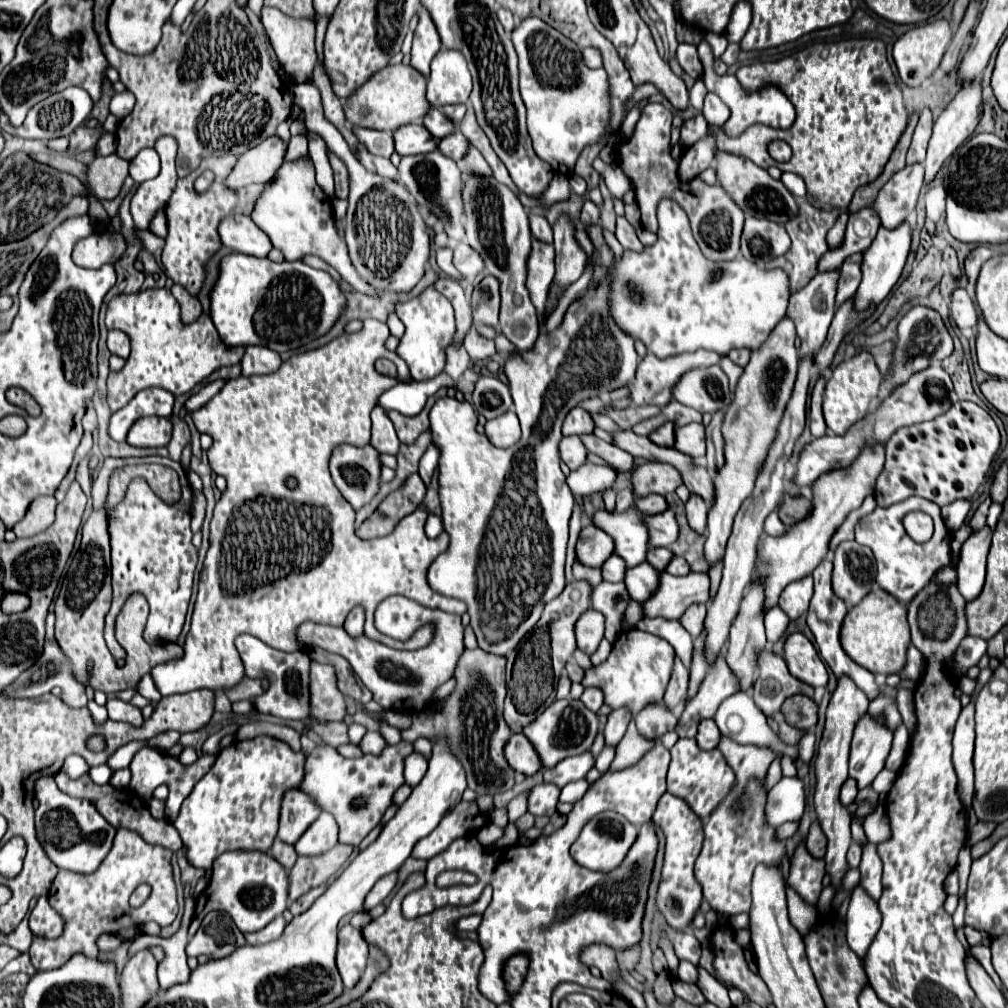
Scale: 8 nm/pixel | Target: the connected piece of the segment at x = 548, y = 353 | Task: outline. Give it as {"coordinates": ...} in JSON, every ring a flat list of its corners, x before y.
{"coordinates":[[594,225,588,229,590,233,590,239,594,243,596,249,600,249,600,259,596,261,596,267,594,267,594,281,592,285,588,287,588,291,576,299,566,315,564,315,564,321,562,325,552,331,550,335,546,333,540,333,536,345,532,351,524,351,516,357,510,357,504,365,504,373,508,375,508,381,510,381,510,393,512,393,512,399,514,399,514,405,516,405,516,415,520,417,520,425,522,425,522,439,510,447,510,449,499,449,493,446,485,435,480,435,474,427,478,425,478,417,476,417,476,411,471,403,468,403,466,399,458,401,456,397,442,397,434,403,432,411,430,411,430,431,432,431,432,441,440,447,440,475,438,475,438,483,440,483,440,501,442,501,442,521,444,521,444,529,448,531,450,535,450,547,438,557,432,561,432,565,428,567,428,585,444,595,444,597,454,597,454,599,460,599,468,605,468,615,470,615,470,627,474,629,476,633,476,639,478,639,478,647,486,653,494,653,494,655,506,655,508,651,512,651,514,647,518,647,518,643,522,641,522,637,534,629,534,625,538,623,540,615,542,615,542,609,544,605,554,597,554,593,558,595,562,589,564,589,564,561,566,561,566,543,568,543,568,521,570,521,570,515,572,515,572,507,574,507,574,495,566,483,566,475,562,473,560,469,560,453,558,453,558,443,562,439,562,421,564,417,568,415,568,411,572,407,578,407,580,401,588,399,588,397,608,397,608,393,612,389,618,389,618,387,624,387,628,385,632,379,634,379,634,373,636,373,636,367,638,367,638,355,634,351,634,339,626,337,626,333,622,333,614,321,610,321,610,313,608,313,608,285,602,281,608,265,612,263,612,253,608,249,608,245,604,243,604,237,602,237,602,227,600,225]]}

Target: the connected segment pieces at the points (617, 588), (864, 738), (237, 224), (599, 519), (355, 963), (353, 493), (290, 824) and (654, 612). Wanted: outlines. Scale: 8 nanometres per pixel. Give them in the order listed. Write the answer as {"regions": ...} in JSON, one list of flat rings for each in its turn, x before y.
{"regions":[[[602,581,598,587,592,589,592,609,600,611,606,617,606,631,604,637,614,643,620,631,622,615,632,601,624,583,608,583]],[[864,713,854,729,850,751,850,777,858,781,858,787,868,787,874,777,884,769,892,749,894,731,886,727,884,717,872,717]],[[244,215,226,217,222,225,218,227,222,245,236,253,254,255,254,257,268,257,268,253,274,249,270,243,270,237,258,229,258,225]],[[630,507,630,511,620,515,598,511,594,515,594,523,614,537,616,555,624,557,628,567,636,567,646,561,650,535,646,527,646,515,642,515,636,507]],[[345,925,338,932,336,965,346,989,352,989,362,979,366,961,368,961,368,943,364,941,362,932,351,925]],[[368,443,364,447,338,445,332,451,330,473,342,497,360,509,368,505,380,489,380,453]],[[290,791,286,793,286,801,282,801,282,817,280,817,280,831,278,839,294,845,304,831,318,819,322,809,318,807,316,799,304,791]],[[662,573,662,585,658,587,658,593,644,603,644,613,646,617,680,619,682,613,694,603,710,603,708,573,688,573,686,577]]]}

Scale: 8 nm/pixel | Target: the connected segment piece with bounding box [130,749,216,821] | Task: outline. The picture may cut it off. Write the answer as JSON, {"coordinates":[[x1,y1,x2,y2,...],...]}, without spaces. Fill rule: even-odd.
{"coordinates":[[140,749,136,753,136,757,132,759,132,765,130,765,130,771,132,771,132,781,130,781,130,787,140,795,144,797,146,801,152,799,152,793,158,785,166,783,168,789,170,789,170,795,166,799,166,819,174,821,180,813,180,805,184,803,184,799,192,793,194,785,204,777,206,771,210,771,210,767,214,765,214,759,216,757,210,757,210,755,202,755,196,763,192,763,190,767,184,767,178,759,170,757,168,753,162,753,162,751,156,751,156,749]]}

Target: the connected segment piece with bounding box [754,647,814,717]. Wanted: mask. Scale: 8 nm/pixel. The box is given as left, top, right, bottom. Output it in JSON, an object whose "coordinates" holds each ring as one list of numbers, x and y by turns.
{"coordinates":[[764,647,758,651,758,677,754,683,754,703,772,717,780,711,784,699,792,695,814,695,814,689,796,677,790,675,788,665,782,655,776,655,772,649]]}

